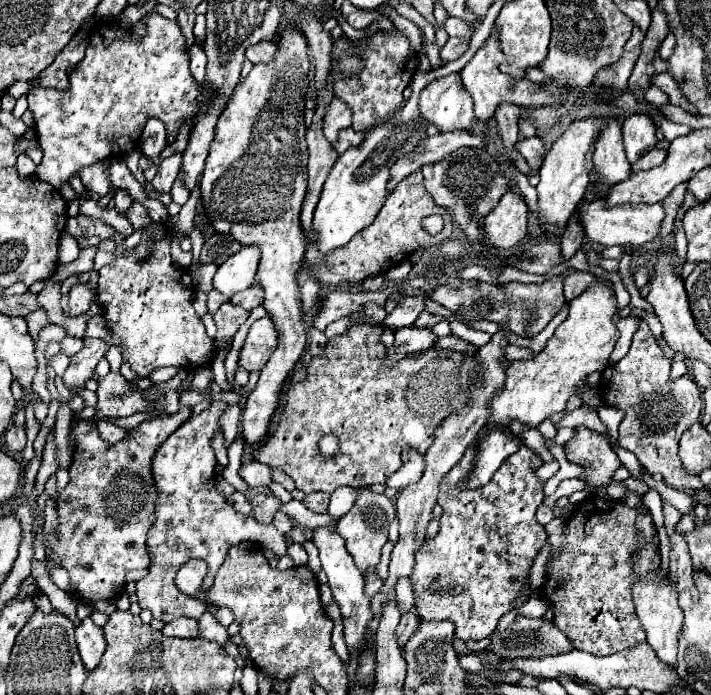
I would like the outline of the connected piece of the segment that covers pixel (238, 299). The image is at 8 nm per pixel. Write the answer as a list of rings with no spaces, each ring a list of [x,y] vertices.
[[[250,286],[250,288],[246,288],[244,292],[238,292],[238,294],[234,294],[232,296],[232,304],[236,304],[236,306],[242,306],[244,310],[252,310],[252,308],[256,308],[256,306],[260,306],[262,304],[262,296],[264,296],[264,292],[262,292],[262,286]]]

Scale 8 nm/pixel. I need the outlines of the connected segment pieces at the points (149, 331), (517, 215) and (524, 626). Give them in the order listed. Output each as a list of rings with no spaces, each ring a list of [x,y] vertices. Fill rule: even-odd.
[[[140,242],[136,254],[116,258],[98,274],[98,302],[104,306],[104,318],[108,320],[112,334],[106,342],[86,338],[82,352],[70,358],[70,366],[66,368],[62,380],[72,392],[84,386],[84,382],[92,376],[108,346],[122,348],[124,360],[130,362],[138,376],[148,376],[160,366],[194,370],[212,362],[214,340],[206,336],[206,328],[194,312],[192,278],[188,270],[174,266],[170,258],[170,242]],[[148,250],[154,252],[148,256]]]
[[[506,192],[498,206],[486,216],[482,244],[486,248],[510,248],[526,236],[528,206],[516,192]]]
[[[516,616],[514,624],[500,632],[492,634],[492,642],[488,646],[490,652],[504,656],[504,658],[544,658],[544,656],[556,656],[566,654],[574,650],[574,642],[560,632],[554,624],[524,616]]]

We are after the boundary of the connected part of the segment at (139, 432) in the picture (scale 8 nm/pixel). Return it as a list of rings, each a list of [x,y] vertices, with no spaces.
[[[180,406],[180,410],[176,414],[166,414],[166,416],[158,416],[158,418],[150,418],[150,420],[144,420],[140,422],[136,428],[132,428],[126,438],[118,444],[106,444],[100,436],[98,436],[98,430],[96,430],[96,424],[94,420],[76,420],[72,424],[72,438],[74,438],[74,454],[72,454],[72,466],[70,466],[70,482],[68,486],[60,492],[58,496],[58,514],[60,514],[60,526],[58,526],[58,538],[52,538],[50,544],[52,544],[52,554],[48,558],[54,558],[56,562],[64,562],[64,568],[68,570],[70,574],[70,582],[72,582],[72,588],[76,590],[76,594],[84,600],[84,602],[96,602],[96,600],[116,600],[118,594],[124,590],[124,582],[126,582],[126,572],[128,570],[134,570],[134,568],[148,568],[150,566],[150,556],[148,556],[148,550],[146,550],[146,534],[150,530],[150,524],[154,522],[154,480],[150,480],[150,460],[158,448],[158,444],[162,444],[176,428],[180,428],[188,418],[190,418],[192,410],[188,406]]]

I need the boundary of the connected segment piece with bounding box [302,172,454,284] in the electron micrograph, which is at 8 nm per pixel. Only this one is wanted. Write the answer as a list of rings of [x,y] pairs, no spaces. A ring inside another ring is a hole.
[[[414,172],[398,188],[394,188],[394,192],[386,198],[380,216],[368,228],[358,232],[344,248],[338,248],[338,252],[332,252],[330,256],[318,256],[318,250],[310,248],[310,252],[306,252],[304,256],[302,266],[312,268],[316,272],[316,278],[326,284],[362,282],[368,276],[384,274],[396,264],[404,262],[416,250],[416,246],[428,248],[448,240],[452,234],[452,226],[452,214],[446,208],[438,206],[426,192],[422,184],[422,172]],[[430,214],[440,214],[444,218],[444,230],[440,234],[432,236],[422,228],[422,220]]]

